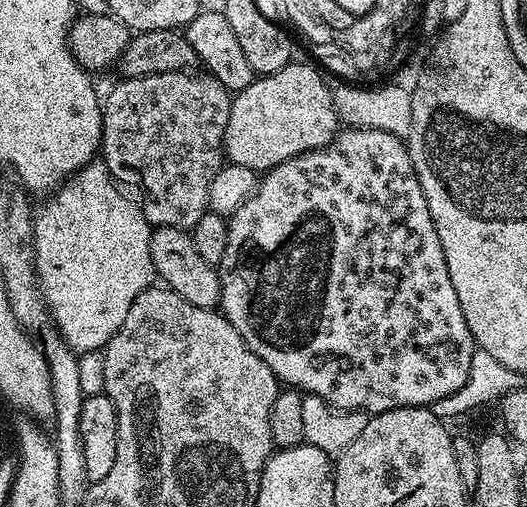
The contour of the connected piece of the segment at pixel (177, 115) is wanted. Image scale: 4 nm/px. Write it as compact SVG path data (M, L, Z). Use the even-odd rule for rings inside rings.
M164 72L156 76L144 76L143 78L122 78L119 86L110 90L110 95L105 95L102 102L102 145L100 147L101 161L106 163L106 170L115 183L134 203L144 212L147 222L151 227L171 226L180 228L187 232L193 231L196 220L208 213L208 188L212 188L212 180L216 180L216 174L222 170L224 165L224 147L226 144L226 129L228 128L228 116L230 115L230 104L232 101L231 91L225 90L217 80L211 78L205 72Z

